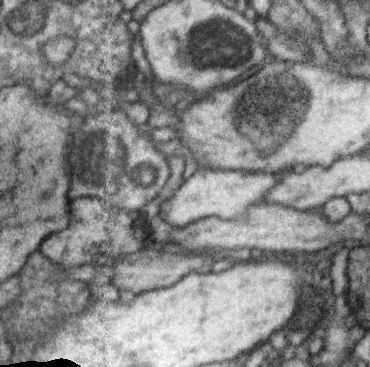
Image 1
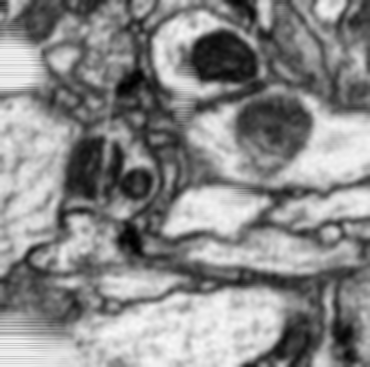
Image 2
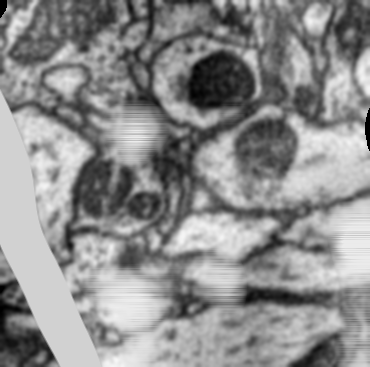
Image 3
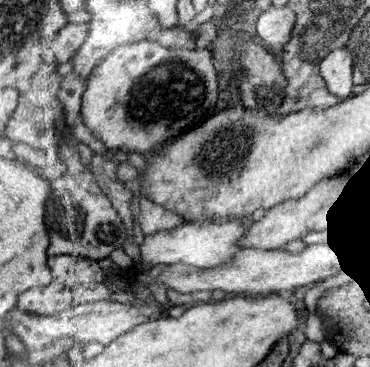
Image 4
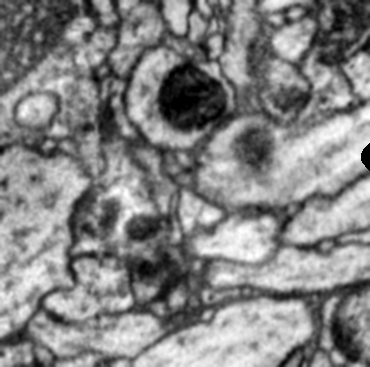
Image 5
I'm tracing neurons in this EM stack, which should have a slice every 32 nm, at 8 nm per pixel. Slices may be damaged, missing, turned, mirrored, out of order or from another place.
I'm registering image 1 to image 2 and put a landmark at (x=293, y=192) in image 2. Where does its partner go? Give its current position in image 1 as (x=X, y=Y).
(x=295, y=168)

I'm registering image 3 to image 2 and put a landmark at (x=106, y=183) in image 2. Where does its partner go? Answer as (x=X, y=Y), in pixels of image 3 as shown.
(x=112, y=203)

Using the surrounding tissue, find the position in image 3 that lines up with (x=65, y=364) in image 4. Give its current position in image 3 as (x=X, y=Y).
(x=47, y=360)

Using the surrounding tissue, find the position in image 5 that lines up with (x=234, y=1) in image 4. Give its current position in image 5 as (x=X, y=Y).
(x=241, y=19)

